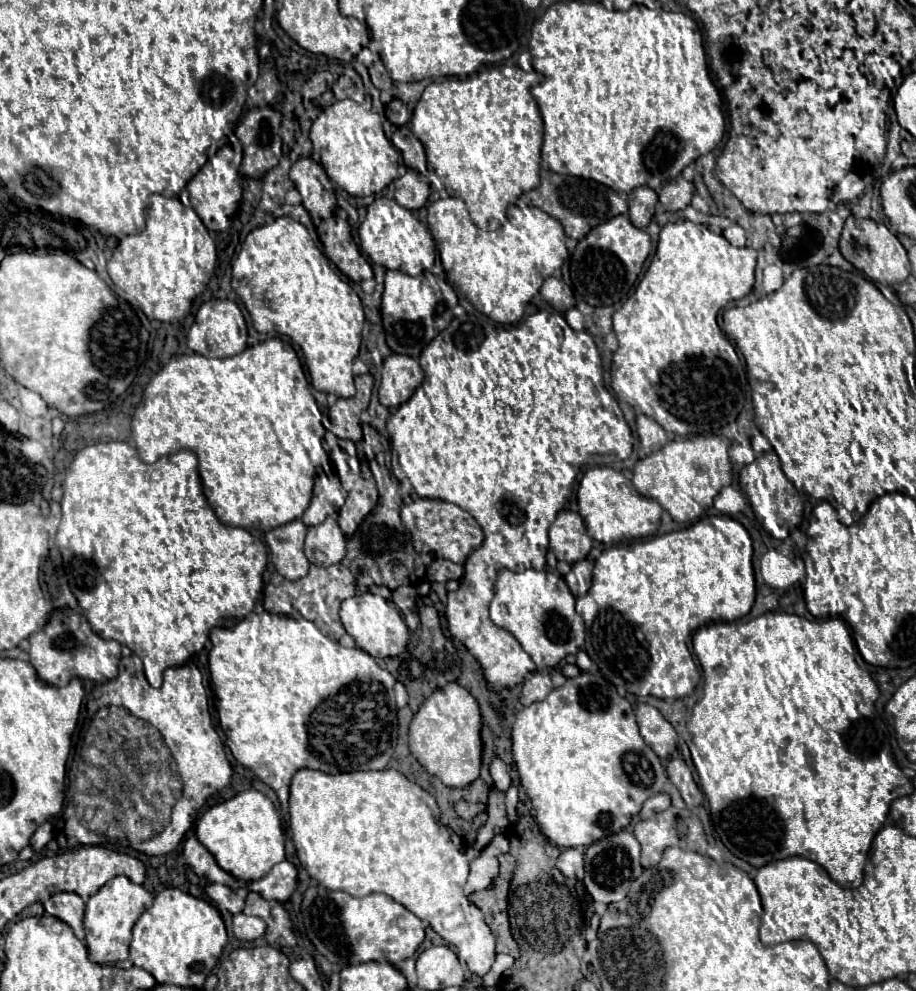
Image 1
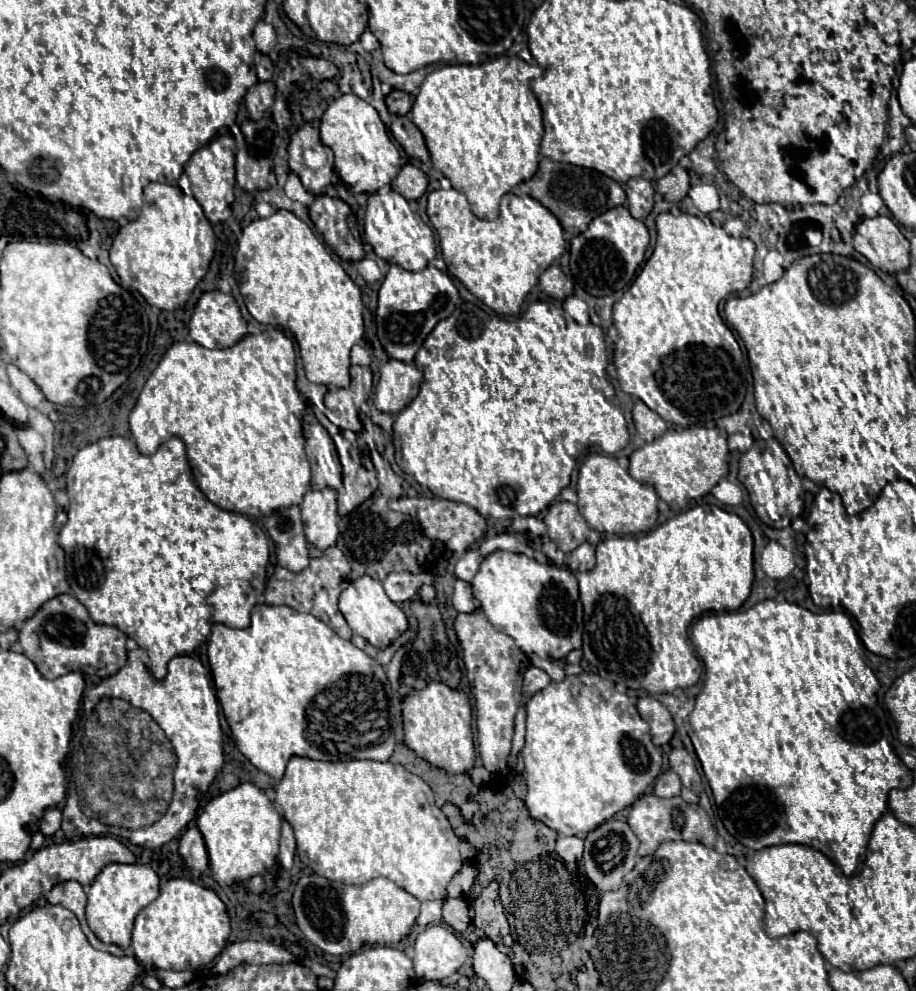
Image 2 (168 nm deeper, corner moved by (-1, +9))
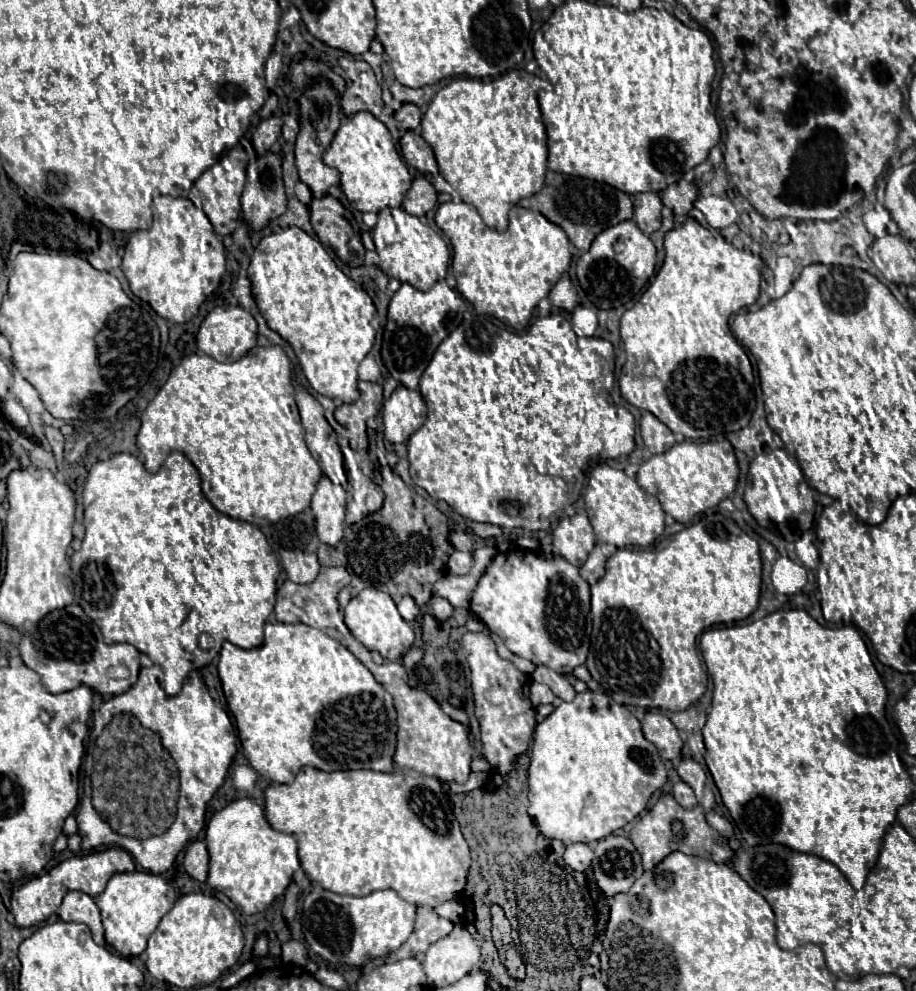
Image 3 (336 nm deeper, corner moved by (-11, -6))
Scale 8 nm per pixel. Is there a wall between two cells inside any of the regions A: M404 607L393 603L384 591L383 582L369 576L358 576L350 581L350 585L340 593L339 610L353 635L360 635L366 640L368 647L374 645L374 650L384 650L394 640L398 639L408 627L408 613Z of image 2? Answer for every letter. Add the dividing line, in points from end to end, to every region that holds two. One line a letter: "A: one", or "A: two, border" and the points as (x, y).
A: one

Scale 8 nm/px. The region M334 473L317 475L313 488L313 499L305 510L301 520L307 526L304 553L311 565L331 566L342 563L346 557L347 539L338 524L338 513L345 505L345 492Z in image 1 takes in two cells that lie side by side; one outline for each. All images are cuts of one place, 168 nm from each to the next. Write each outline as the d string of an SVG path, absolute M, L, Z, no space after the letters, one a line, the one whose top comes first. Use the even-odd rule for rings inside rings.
M334 473L317 475L313 499L301 520L305 526L319 526L326 518L338 519L339 510L345 505L345 492Z
M326 518L319 526L307 527L304 553L311 565L331 566L346 557L347 539L338 519Z

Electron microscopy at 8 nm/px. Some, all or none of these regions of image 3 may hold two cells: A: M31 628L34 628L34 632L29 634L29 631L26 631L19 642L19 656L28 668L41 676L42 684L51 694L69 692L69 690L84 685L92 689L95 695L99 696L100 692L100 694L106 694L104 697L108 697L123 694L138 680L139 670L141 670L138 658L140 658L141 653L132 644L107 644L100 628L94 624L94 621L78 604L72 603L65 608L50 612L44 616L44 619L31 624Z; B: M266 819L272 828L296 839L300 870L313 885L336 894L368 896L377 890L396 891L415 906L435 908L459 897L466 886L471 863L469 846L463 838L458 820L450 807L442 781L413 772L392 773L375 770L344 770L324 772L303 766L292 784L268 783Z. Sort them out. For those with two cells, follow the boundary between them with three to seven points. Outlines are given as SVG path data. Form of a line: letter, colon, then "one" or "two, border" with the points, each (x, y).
A: one
B: one

